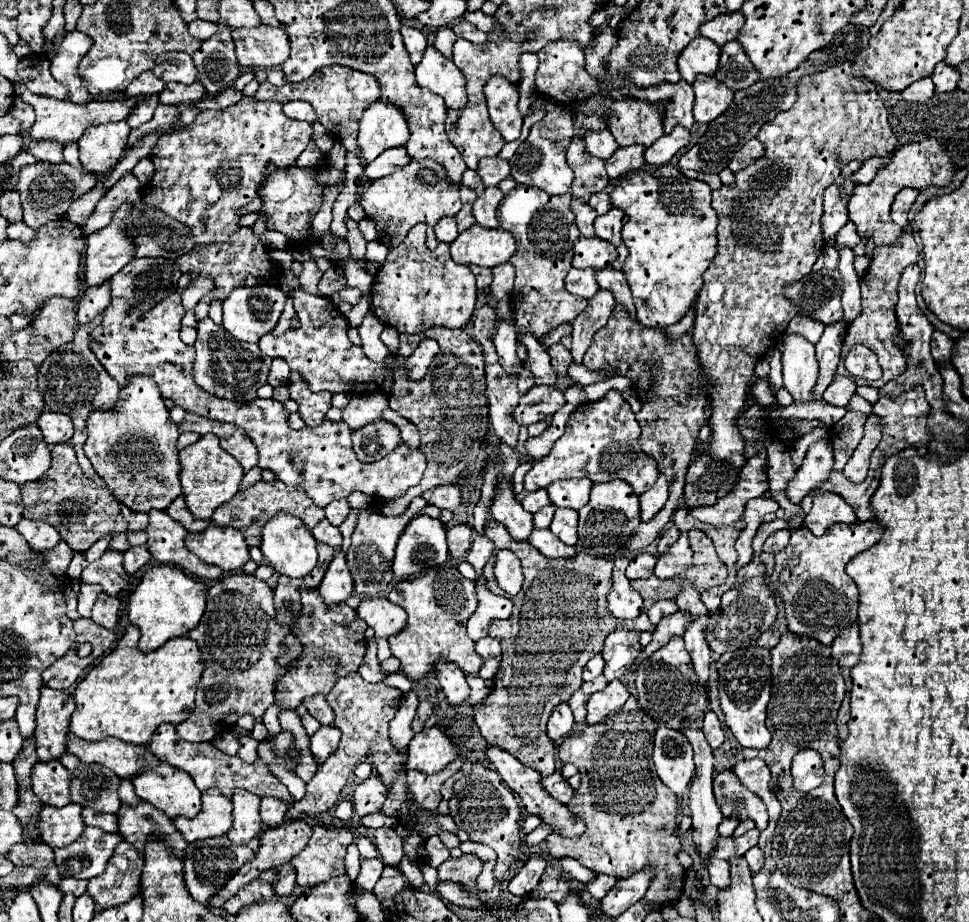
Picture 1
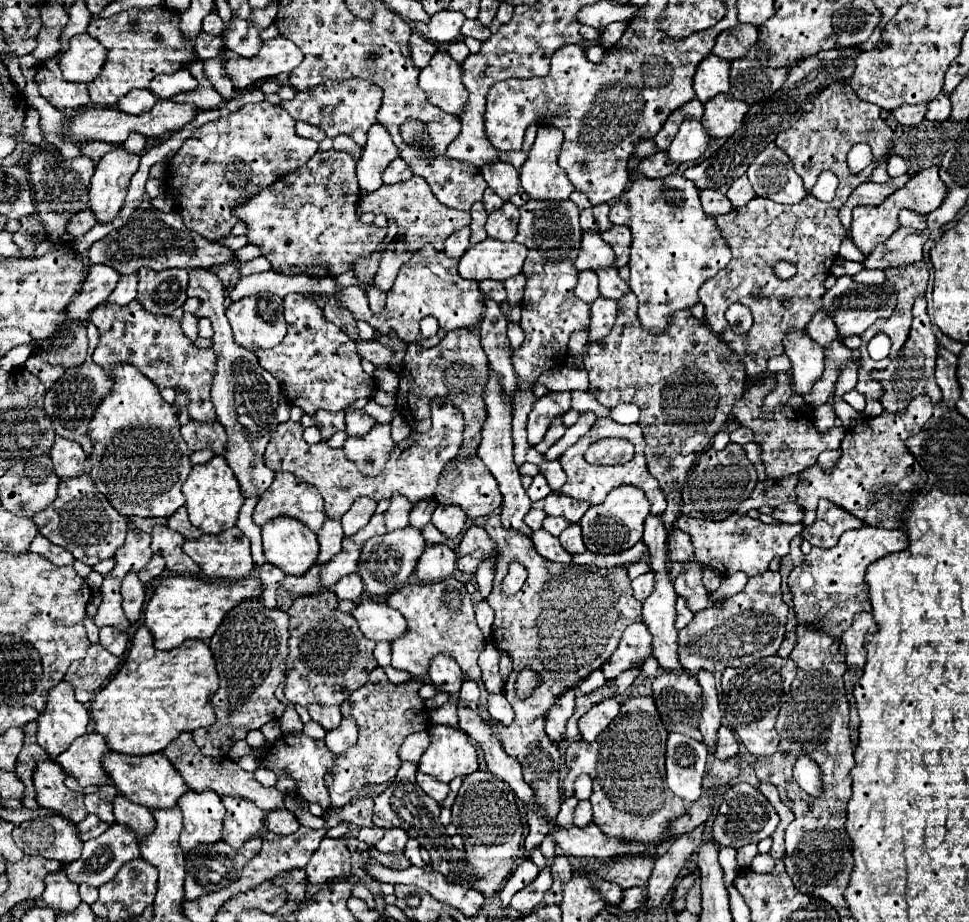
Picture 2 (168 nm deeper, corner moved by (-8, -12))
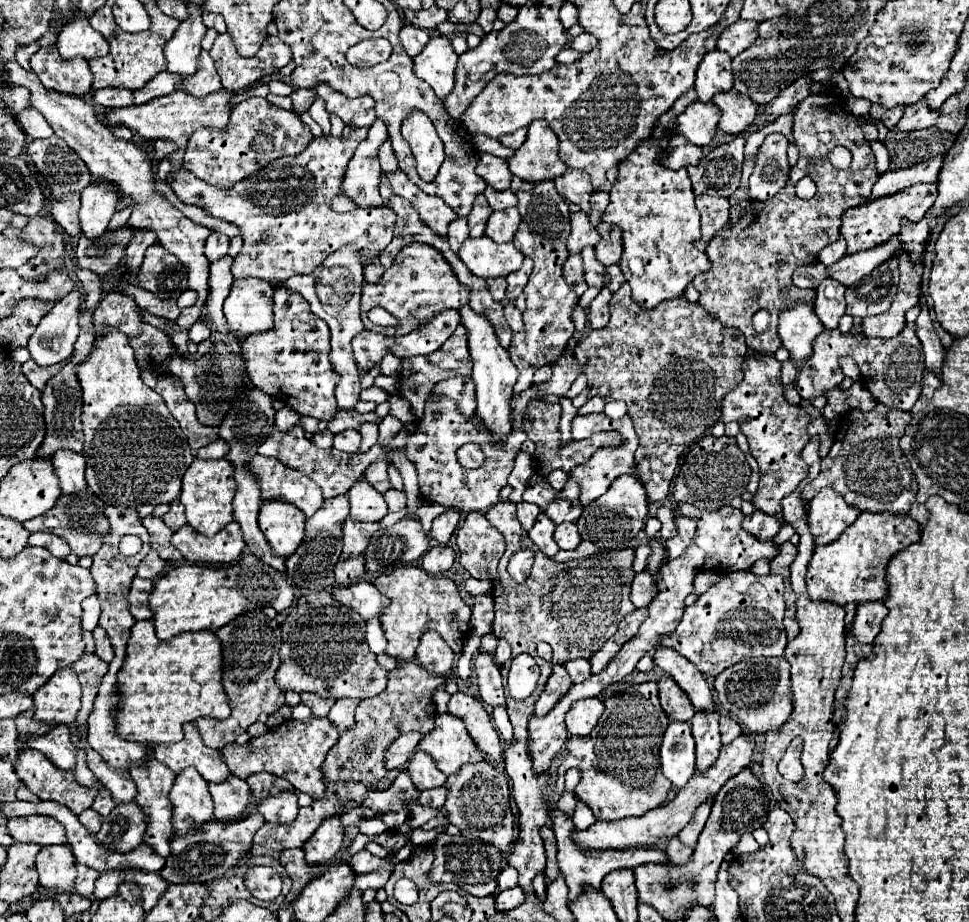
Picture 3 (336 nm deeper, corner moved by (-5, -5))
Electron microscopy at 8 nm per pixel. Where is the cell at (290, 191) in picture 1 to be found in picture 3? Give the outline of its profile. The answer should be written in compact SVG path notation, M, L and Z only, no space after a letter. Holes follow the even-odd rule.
M345 125L339 139L331 135L315 137L303 153L279 157L227 191L193 177L183 167L177 169L167 185L183 203L197 205L211 217L233 223L243 231L243 253L231 265L235 279L257 277L277 287L293 275L309 275L329 253L347 243L357 245L363 263L367 263L391 243L395 213L385 205L351 213L331 211L331 199L341 193L347 163L357 145L367 139L367 131L367 127Z

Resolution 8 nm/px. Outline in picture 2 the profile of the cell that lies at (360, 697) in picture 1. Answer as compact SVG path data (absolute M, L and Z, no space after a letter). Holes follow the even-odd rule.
M376 668L368 676L368 682L362 688L354 690L348 700L340 704L340 712L354 718L358 724L358 742L346 754L340 754L330 772L324 776L332 808L342 808L344 804L352 802L360 786L364 784L392 782L396 778L396 772L400 768L398 748L402 746L404 738L428 728L430 712L418 696L422 682L422 678L412 678L406 684L394 686L388 682L384 670Z

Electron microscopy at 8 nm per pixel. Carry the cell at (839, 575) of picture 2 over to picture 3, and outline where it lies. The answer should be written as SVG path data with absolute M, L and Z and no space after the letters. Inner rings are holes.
M863 511L857 521L839 535L837 541L823 547L815 547L805 577L809 597L833 601L837 605L845 605L849 601L883 601L887 597L887 563L895 553L903 551L911 543L917 543L921 537L919 531L919 523L909 515Z

